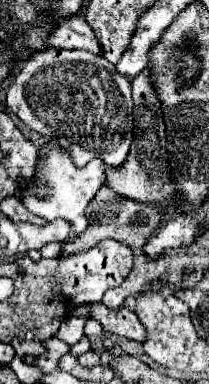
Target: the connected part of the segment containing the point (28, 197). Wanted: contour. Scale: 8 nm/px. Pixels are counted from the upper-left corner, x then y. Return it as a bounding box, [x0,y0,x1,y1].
[19,143,105,235]

